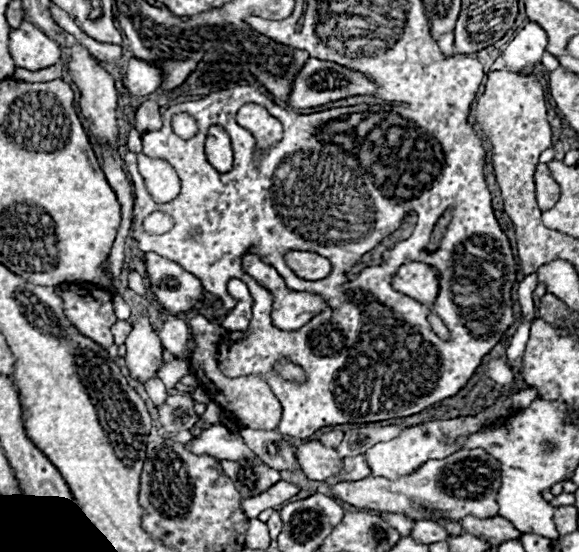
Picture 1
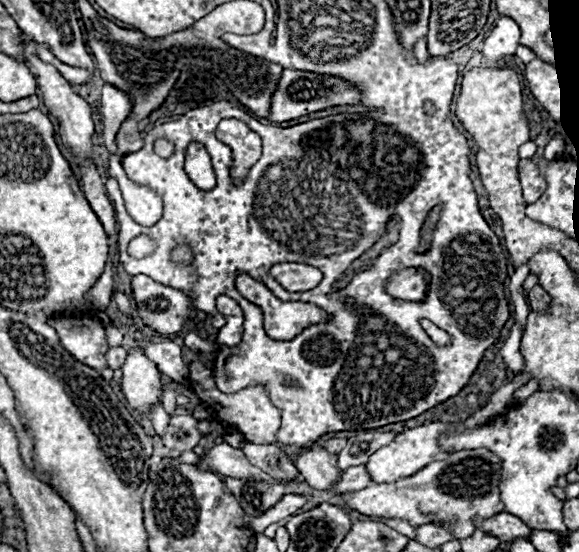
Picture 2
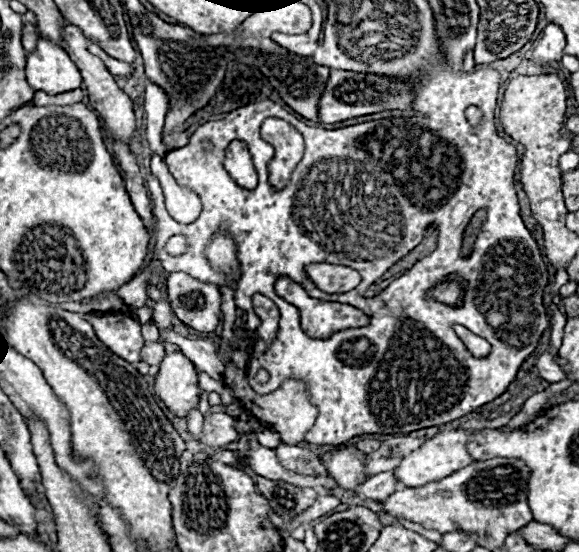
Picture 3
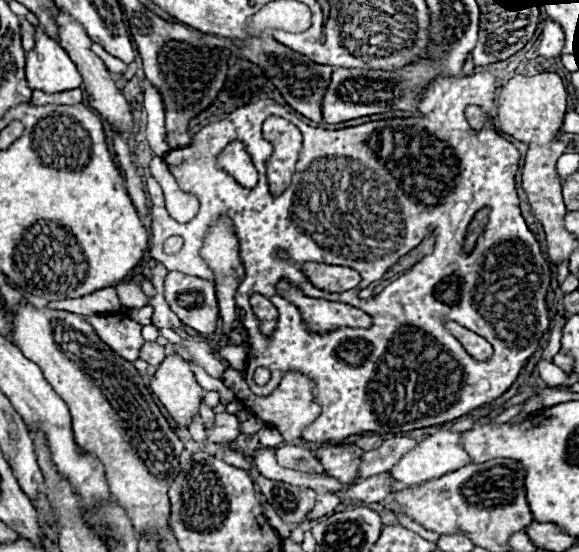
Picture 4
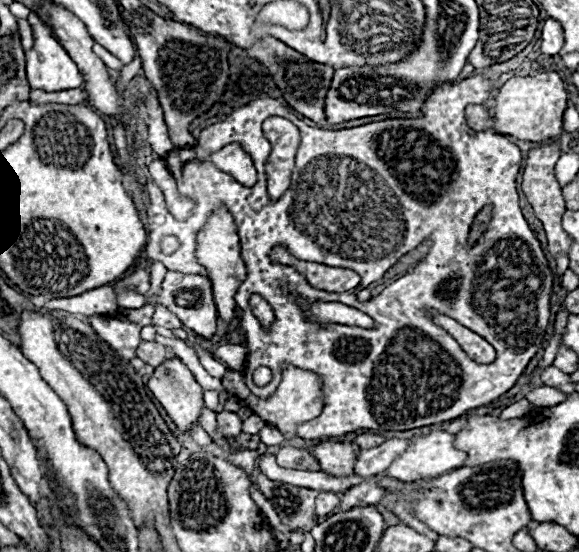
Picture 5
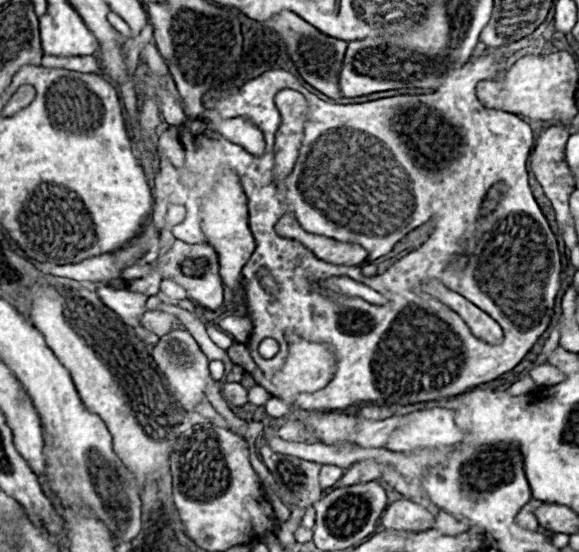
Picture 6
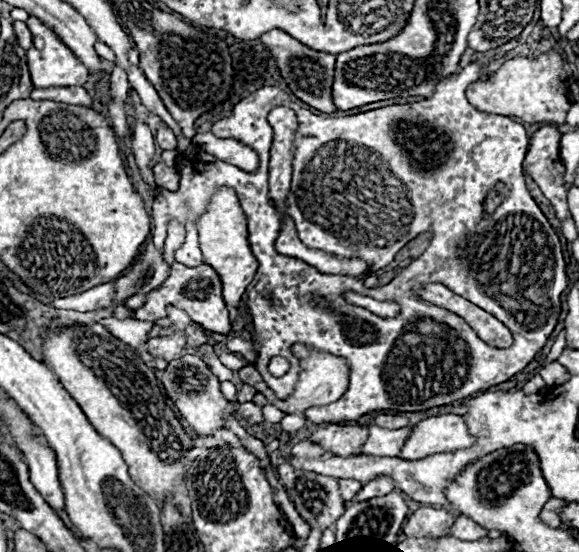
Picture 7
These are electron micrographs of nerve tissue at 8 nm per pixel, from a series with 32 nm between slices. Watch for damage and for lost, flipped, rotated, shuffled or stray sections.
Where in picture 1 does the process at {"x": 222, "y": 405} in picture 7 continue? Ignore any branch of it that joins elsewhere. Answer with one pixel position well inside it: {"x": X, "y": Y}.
{"x": 144, "y": 352}

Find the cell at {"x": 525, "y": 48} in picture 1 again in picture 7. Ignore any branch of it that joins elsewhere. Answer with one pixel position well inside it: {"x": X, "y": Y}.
{"x": 551, "y": 6}

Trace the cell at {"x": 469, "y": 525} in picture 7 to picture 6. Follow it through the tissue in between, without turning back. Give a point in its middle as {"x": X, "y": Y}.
{"x": 449, "y": 524}

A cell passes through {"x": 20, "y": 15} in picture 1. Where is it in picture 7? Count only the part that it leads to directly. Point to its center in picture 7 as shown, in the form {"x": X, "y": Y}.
{"x": 25, "y": 37}

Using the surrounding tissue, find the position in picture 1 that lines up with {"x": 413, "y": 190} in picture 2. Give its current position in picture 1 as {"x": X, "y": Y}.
{"x": 429, "y": 187}

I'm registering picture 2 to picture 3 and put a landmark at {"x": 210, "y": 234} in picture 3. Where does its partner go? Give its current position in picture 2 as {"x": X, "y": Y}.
{"x": 170, "y": 236}

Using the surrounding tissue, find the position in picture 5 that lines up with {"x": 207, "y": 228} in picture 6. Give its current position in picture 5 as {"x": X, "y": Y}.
{"x": 199, "y": 257}

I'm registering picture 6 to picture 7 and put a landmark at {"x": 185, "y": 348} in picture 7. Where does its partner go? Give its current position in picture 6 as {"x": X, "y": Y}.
{"x": 177, "y": 324}

